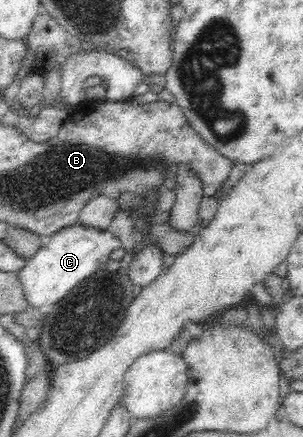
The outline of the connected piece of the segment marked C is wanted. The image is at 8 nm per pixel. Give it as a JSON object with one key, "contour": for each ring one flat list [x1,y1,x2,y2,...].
{"contour":[[78,222,62,228,47,238,18,271,24,298,40,315,49,315,56,302,62,300,72,288,88,280,99,268,103,268,108,256,120,247,120,239,109,229,100,231]]}

